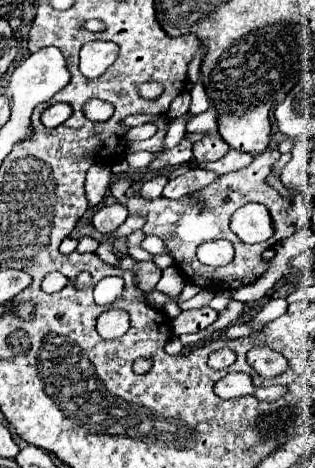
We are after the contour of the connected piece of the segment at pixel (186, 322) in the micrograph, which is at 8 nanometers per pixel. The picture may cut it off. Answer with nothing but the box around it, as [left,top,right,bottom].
[173,306,217,334]

